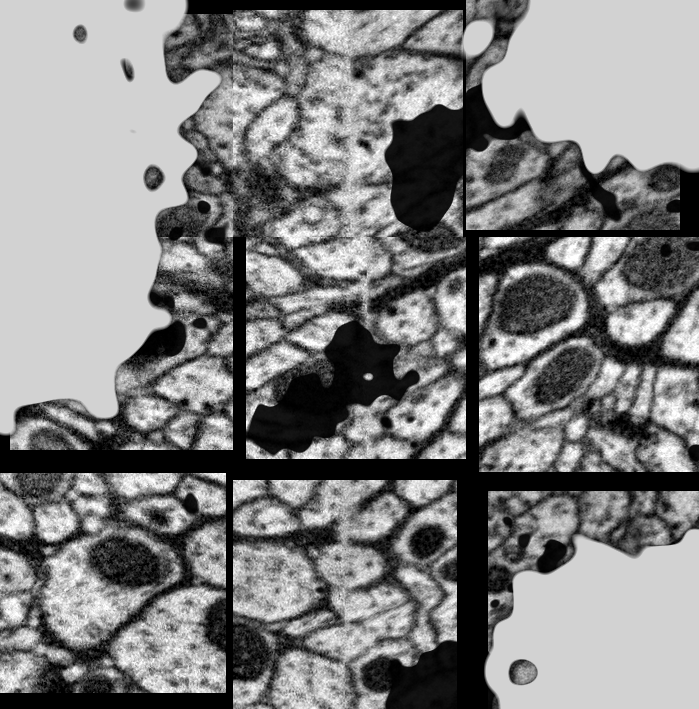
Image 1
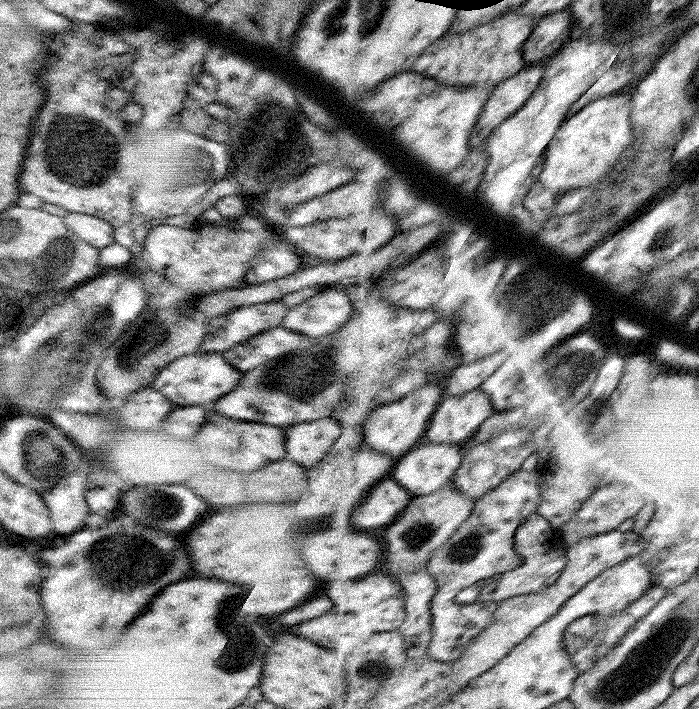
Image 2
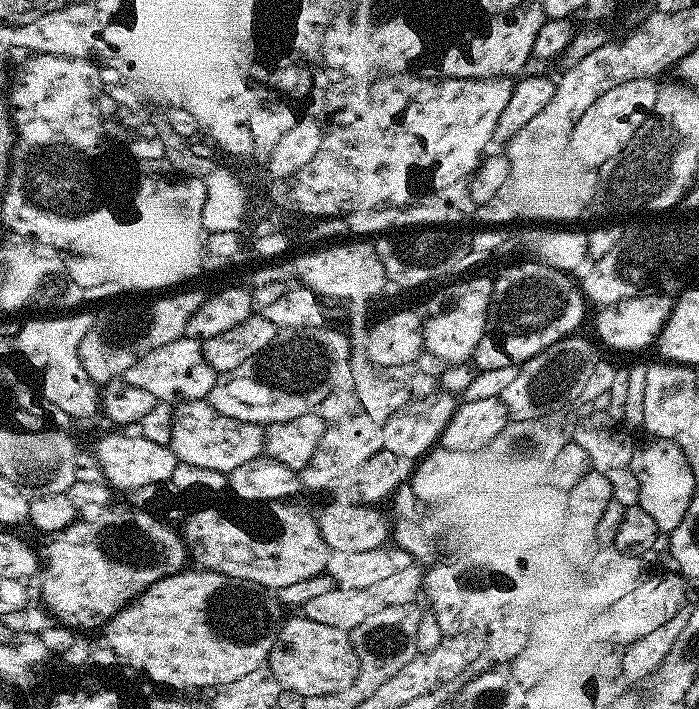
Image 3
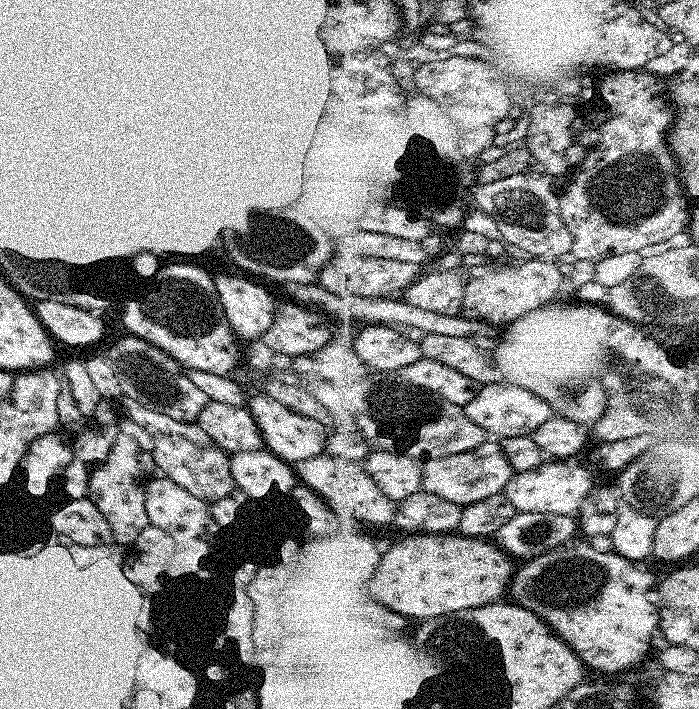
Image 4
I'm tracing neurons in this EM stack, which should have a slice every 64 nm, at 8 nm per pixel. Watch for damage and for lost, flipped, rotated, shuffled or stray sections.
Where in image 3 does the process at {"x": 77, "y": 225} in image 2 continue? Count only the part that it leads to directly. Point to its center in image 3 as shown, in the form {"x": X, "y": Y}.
{"x": 84, "y": 272}

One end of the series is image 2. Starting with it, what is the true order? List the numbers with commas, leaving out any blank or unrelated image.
2, 4, 1, 3

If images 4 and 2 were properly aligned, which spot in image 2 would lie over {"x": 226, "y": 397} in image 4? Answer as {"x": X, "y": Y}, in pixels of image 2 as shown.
{"x": 465, "y": 382}

